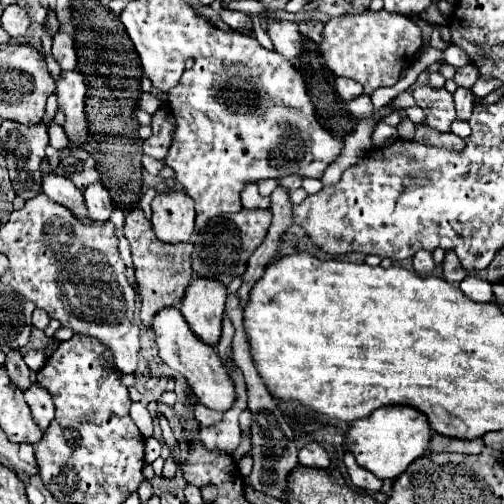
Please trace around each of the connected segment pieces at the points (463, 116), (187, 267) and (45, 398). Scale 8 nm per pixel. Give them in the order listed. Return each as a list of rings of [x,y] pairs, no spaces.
[[[457,88],[453,98],[455,98],[455,108],[457,108],[457,118],[463,122],[469,122],[469,116],[471,116],[473,104],[475,104],[473,92],[469,88]]]
[[[133,210],[127,214],[127,222],[123,228],[125,238],[131,244],[131,256],[133,256],[133,264],[135,264],[135,276],[139,282],[139,290],[141,290],[141,322],[145,328],[151,328],[153,316],[169,306],[179,306],[187,286],[191,284],[191,252],[193,252],[193,244],[189,242],[181,242],[181,244],[165,244],[161,240],[157,240],[151,224],[145,220],[141,210]]]
[[[37,382],[31,384],[29,392],[25,392],[25,402],[31,408],[31,416],[35,420],[35,424],[41,428],[41,432],[47,430],[47,426],[53,420],[55,408],[53,408],[53,400],[49,396],[49,392],[45,392]]]

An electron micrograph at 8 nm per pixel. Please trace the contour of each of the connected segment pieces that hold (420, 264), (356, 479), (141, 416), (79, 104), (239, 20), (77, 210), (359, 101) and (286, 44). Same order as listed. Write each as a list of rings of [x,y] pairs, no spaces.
[[[419,250],[419,252],[413,256],[413,268],[415,268],[415,272],[421,274],[421,276],[433,274],[433,270],[435,270],[433,256],[431,256],[427,250]]]
[[[345,452],[345,466],[349,472],[349,478],[355,486],[363,488],[363,490],[371,490],[371,492],[379,492],[383,486],[383,480],[379,480],[377,476],[373,476],[371,472],[363,470],[361,466],[357,466],[357,462],[353,460],[351,452]]]
[[[133,402],[129,412],[133,422],[137,424],[141,436],[151,438],[151,434],[153,434],[153,418],[151,418],[149,410],[140,402]]]
[[[79,70],[61,72],[55,94],[57,94],[57,108],[65,114],[63,130],[71,142],[71,146],[81,148],[89,140],[87,118],[85,118],[85,82]]]
[[[221,10],[221,12],[219,12],[219,16],[221,16],[221,20],[223,20],[225,24],[229,24],[233,30],[235,30],[235,28],[241,28],[241,26],[249,26],[249,24],[251,24],[251,16],[241,14],[241,12]]]
[[[45,174],[43,176],[43,192],[57,204],[63,204],[75,218],[79,218],[83,224],[91,224],[91,218],[87,216],[83,192],[65,176],[61,174]]]
[[[365,94],[359,96],[359,98],[355,98],[355,100],[351,100],[351,102],[347,102],[347,108],[351,110],[351,114],[357,120],[367,120],[367,118],[371,118],[375,114],[375,108],[371,104],[371,98],[365,96]]]
[[[269,18],[267,20],[267,34],[273,42],[275,52],[285,56],[287,60],[297,60],[303,54],[303,38],[293,22],[279,22]]]

